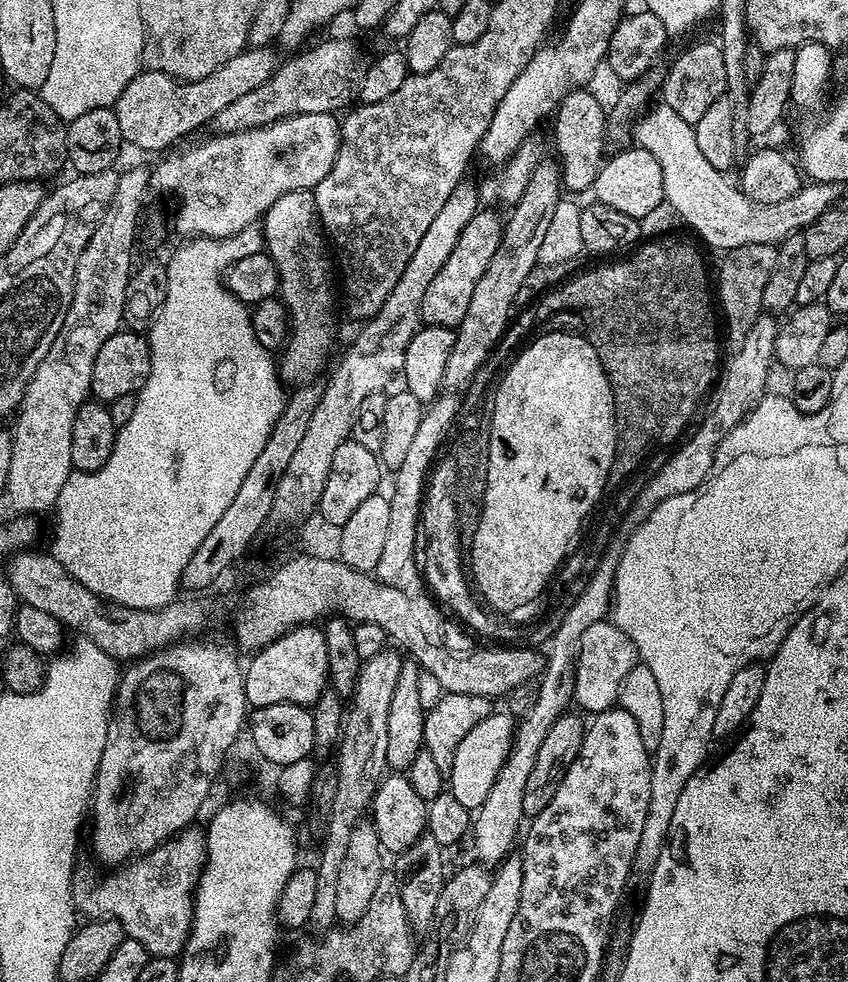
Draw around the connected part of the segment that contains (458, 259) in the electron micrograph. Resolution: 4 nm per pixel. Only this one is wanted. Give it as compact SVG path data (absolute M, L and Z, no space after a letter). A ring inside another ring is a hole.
M478 210L470 222L466 222L466 230L458 234L458 242L450 258L446 258L446 266L438 270L434 282L426 289L422 297L420 319L425 325L433 324L453 330L459 328L462 318L466 318L466 309L470 307L470 298L474 294L474 286L478 286L478 278L486 274L486 266L490 266L490 258L494 258L494 250L502 242L504 223L502 216L496 212Z

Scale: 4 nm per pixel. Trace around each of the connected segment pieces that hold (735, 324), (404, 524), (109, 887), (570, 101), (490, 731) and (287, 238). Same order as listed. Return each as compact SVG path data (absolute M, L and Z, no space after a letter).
M747 244L746 246L738 246L737 248L729 248L729 249L727 249L727 251L725 251L723 253L723 256L724 256L724 261L722 261L720 264L720 281L718 281L717 284L715 281L714 292L715 292L715 295L718 297L718 308L719 308L719 311L722 313L723 323L724 323L724 320L726 323L728 323L728 340L727 340L727 336L726 336L727 347L729 344L729 346L730 346L729 349L735 350L742 346L742 342L746 342L746 334L750 334L750 326L765 311L765 308L763 306L763 290L765 289L766 284L768 283L768 281L770 279L771 271L774 270L776 248L770 244Z
M444 394L435 402L427 405L422 422L418 422L418 434L414 434L414 439L409 446L406 458L402 466L394 470L396 476L392 480L392 492L388 496L390 502L390 522L386 529L386 539L384 539L382 558L378 558L378 566L375 570L375 577L382 584L396 584L399 576L403 574L404 568L412 564L412 555L417 555L418 541L420 534L420 505L424 502L426 491L426 473L431 469L436 451L440 449L440 444L444 441L444 433L450 430L454 422L456 412L460 408L461 397L456 394Z
M189 826L183 832L176 833L171 840L159 844L153 852L129 860L127 864L117 867L105 880L92 880L92 872L83 866L75 869L72 878L72 902L81 908L88 918L111 918L119 922L125 937L142 942L146 946L149 957L179 957L188 940L188 931L192 928L192 901L196 891L196 883L200 880L200 869L206 859L206 836L196 826Z
M587 87L570 93L554 113L556 120L556 152L563 187L572 192L588 192L598 178L598 170L606 159L604 132L608 129L606 108Z
M493 710L486 718L482 718L482 722L478 722L478 726L474 726L474 730L470 730L466 738L462 738L458 750L454 750L454 766L446 773L446 788L454 794L454 798L458 798L458 802L462 802L462 806L466 806L469 810L480 808L482 802L486 802L486 794L490 794L490 786L494 786L494 778L504 765L504 759L508 757L512 736L516 733L517 721L507 711L504 712Z
M303 188L282 194L264 213L262 231L264 248L280 275L278 296L286 306L290 325L288 342L278 356L280 379L288 386L307 384L319 377L316 375L336 344L336 300L338 304L338 280L332 277L334 260L316 212L315 191Z

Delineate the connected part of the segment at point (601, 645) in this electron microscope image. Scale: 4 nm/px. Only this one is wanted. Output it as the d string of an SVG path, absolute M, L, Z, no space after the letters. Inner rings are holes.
M607 619L594 622L586 634L580 636L580 649L576 652L574 700L588 714L604 712L619 701L623 680L638 664L636 644L618 626Z

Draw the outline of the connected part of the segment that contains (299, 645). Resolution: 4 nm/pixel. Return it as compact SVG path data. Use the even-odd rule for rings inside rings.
M315 623L299 624L253 656L244 668L244 689L252 708L275 704L312 706L329 685L324 629Z

